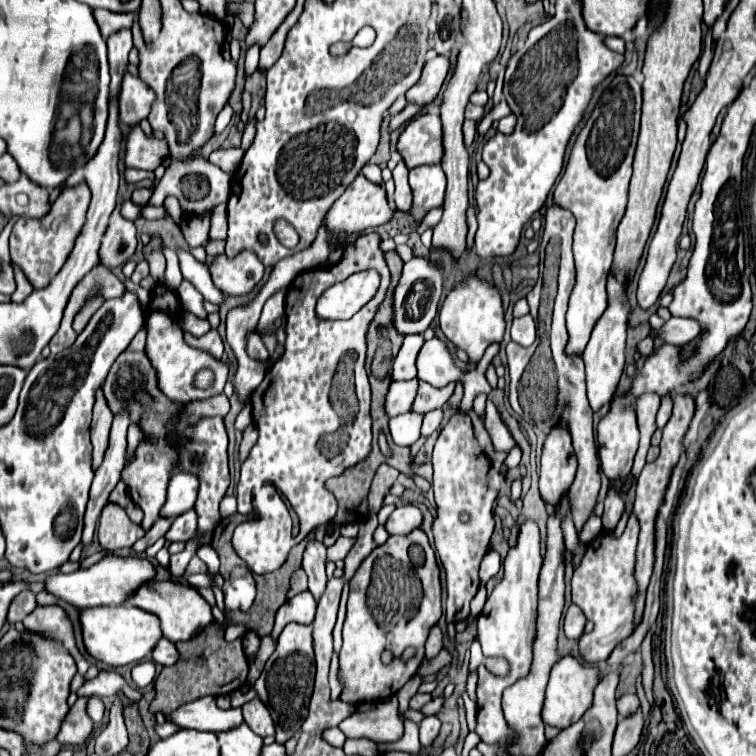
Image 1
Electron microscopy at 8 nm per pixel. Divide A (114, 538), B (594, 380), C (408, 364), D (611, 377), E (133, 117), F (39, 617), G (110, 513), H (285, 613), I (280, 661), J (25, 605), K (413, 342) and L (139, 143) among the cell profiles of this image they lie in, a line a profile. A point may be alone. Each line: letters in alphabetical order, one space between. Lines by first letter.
A G
B D
C K
E
F
H
I
J
L

